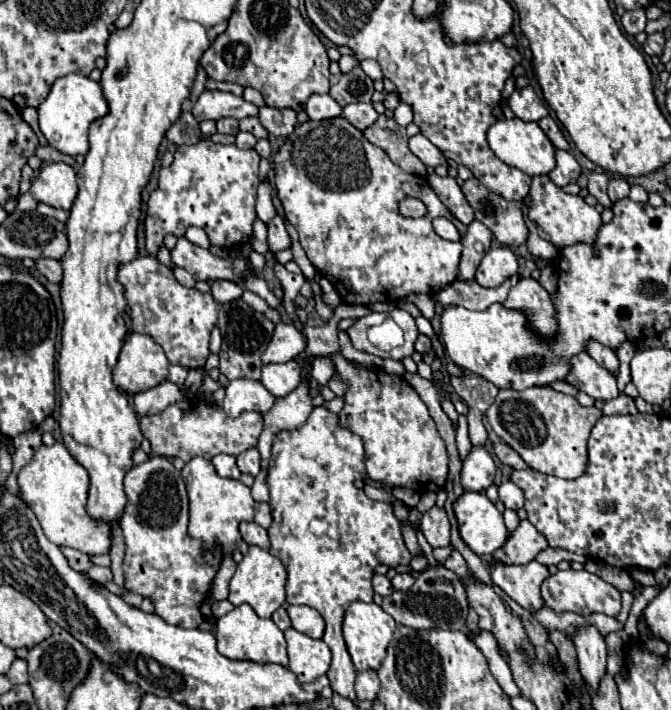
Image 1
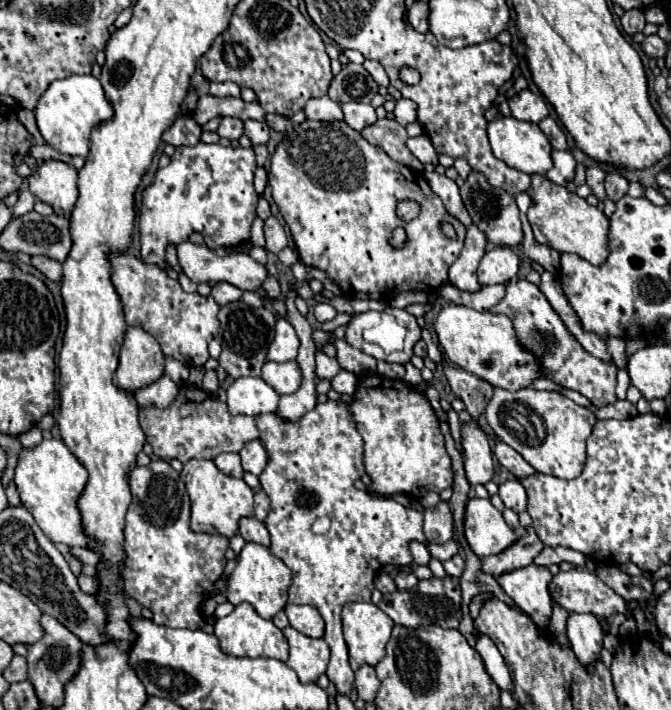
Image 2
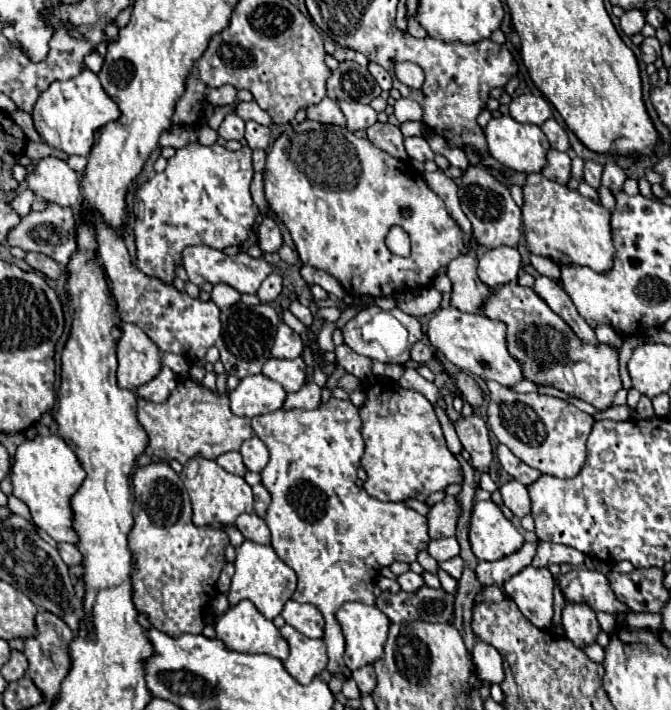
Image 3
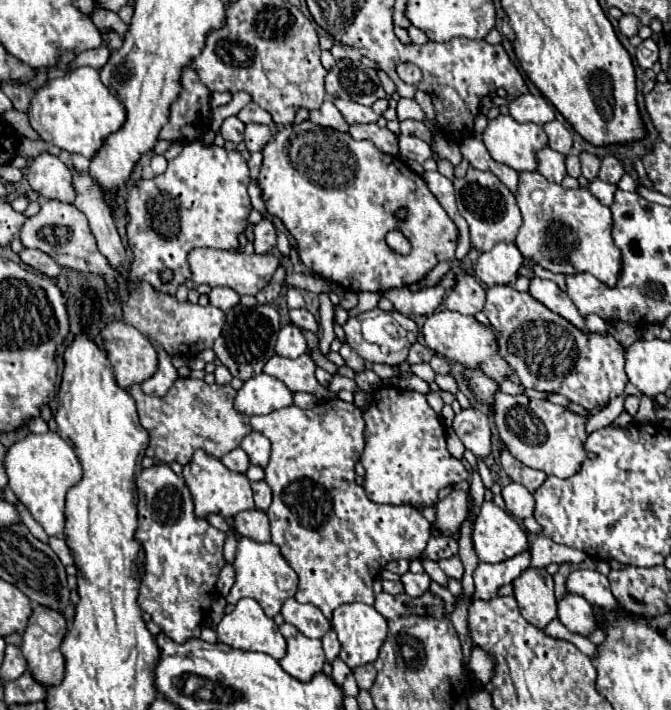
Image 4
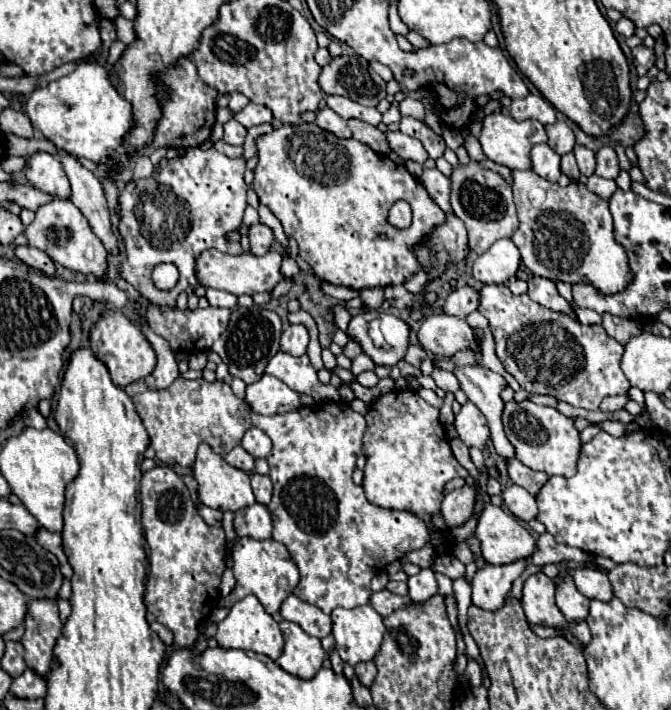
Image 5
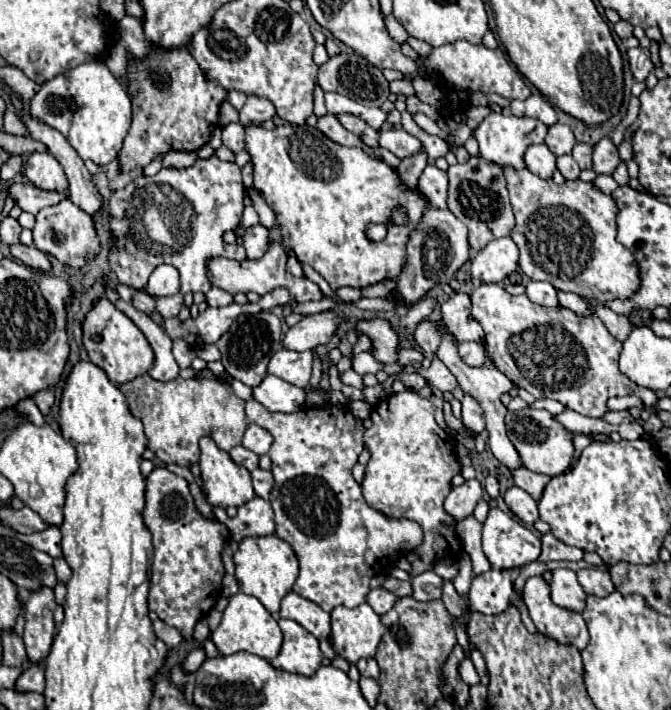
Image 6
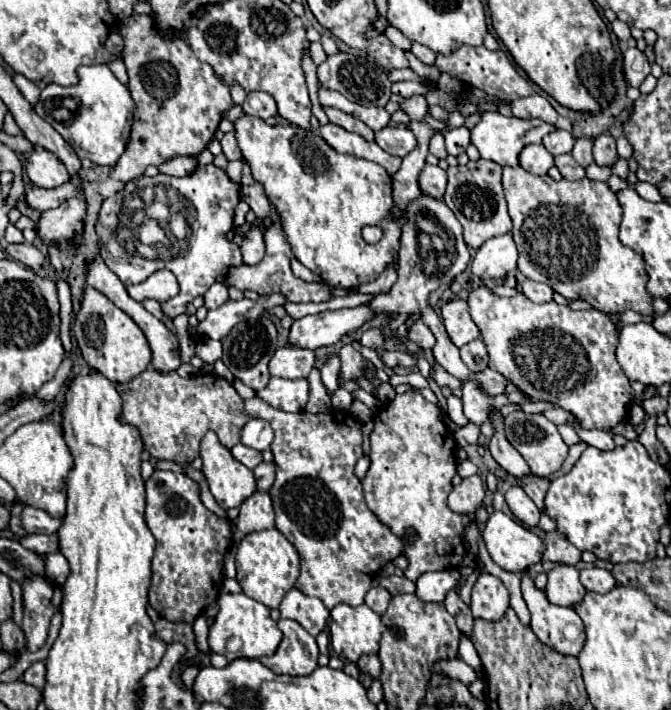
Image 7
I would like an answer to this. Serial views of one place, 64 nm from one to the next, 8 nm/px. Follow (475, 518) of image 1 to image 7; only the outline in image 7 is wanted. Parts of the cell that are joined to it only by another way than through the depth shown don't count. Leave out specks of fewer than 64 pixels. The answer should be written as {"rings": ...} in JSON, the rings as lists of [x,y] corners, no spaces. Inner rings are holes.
{"rings":[[[496,510],[484,524],[482,540],[490,558],[508,572],[526,572],[526,568],[540,562],[544,554],[540,536]]]}

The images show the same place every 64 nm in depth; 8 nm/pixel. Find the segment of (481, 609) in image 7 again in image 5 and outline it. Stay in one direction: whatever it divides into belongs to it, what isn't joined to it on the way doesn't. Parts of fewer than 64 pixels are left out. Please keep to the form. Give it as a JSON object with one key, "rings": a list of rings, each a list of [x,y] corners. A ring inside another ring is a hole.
{"rings":[[[516,560],[512,564],[486,564],[480,568],[472,580],[472,602],[484,610],[500,608],[512,588],[512,582],[524,572],[526,564],[528,560]]]}

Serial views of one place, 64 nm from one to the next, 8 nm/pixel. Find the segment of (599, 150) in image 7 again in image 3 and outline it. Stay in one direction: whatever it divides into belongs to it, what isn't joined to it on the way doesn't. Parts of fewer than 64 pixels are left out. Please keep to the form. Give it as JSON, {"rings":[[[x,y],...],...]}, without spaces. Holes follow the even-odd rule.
{"rings":[[[610,162],[610,164],[606,164],[606,166],[604,166],[602,186],[606,186],[612,194],[616,194],[616,192],[620,192],[620,190],[622,190],[624,180],[626,180],[626,174],[624,174],[624,172],[614,164],[614,162]]]}

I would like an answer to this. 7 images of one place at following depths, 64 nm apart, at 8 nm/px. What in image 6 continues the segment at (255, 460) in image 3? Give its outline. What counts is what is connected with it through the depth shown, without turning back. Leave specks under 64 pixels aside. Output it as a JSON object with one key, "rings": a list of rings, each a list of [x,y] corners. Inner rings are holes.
{"rings":[[[250,424],[248,430],[244,432],[242,446],[248,448],[248,450],[252,450],[252,452],[256,452],[258,456],[268,454],[270,444],[272,444],[272,436],[270,436],[264,428],[260,428],[260,426],[256,426],[256,424]]]}

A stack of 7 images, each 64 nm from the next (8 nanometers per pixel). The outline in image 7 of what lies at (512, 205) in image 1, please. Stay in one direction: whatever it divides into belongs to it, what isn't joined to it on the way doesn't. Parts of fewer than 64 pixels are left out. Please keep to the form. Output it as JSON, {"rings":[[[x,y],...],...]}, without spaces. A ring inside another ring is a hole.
{"rings":[[[480,158],[476,162],[468,162],[466,166],[448,168],[448,188],[444,202],[464,226],[464,240],[474,250],[478,250],[488,238],[502,236],[512,230],[512,220],[508,216],[502,188],[502,166],[492,164],[492,160]]]}

